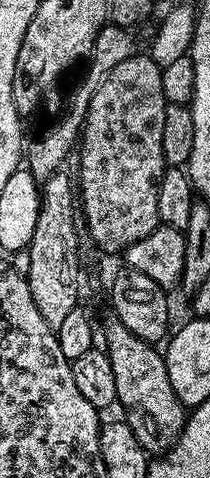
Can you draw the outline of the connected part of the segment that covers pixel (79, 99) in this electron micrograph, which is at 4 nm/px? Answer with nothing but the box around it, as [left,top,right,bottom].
[26,21,146,181]

